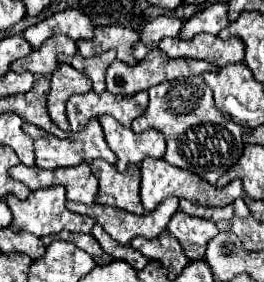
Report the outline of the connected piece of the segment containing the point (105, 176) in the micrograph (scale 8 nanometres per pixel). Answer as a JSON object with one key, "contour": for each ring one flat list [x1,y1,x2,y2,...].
{"contour":[[95,159,91,163,91,171,99,179,99,193,95,197,95,203,119,207,135,215,145,213,139,197,139,183,141,183,139,167,127,167,125,173,119,173,115,165]]}

